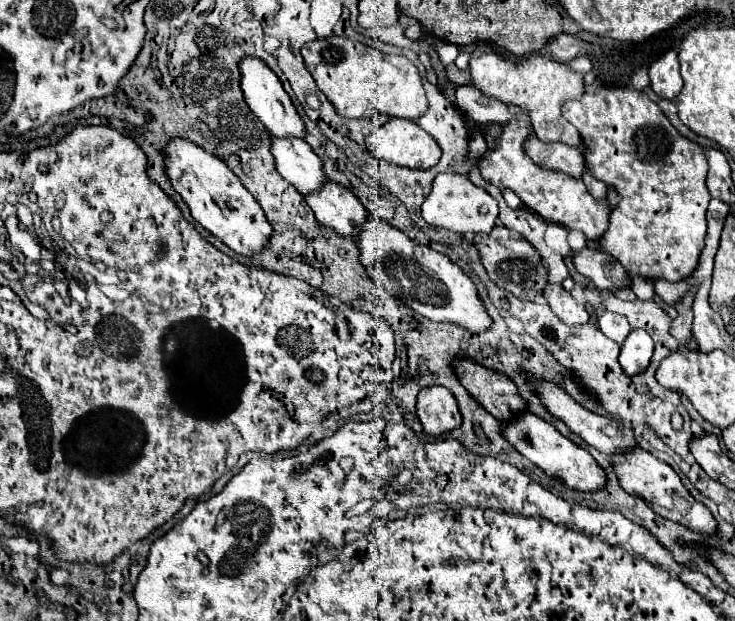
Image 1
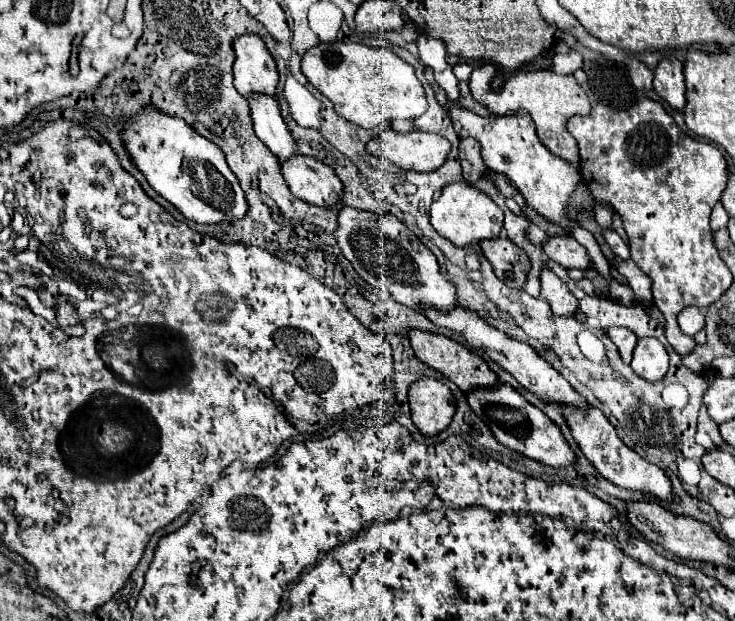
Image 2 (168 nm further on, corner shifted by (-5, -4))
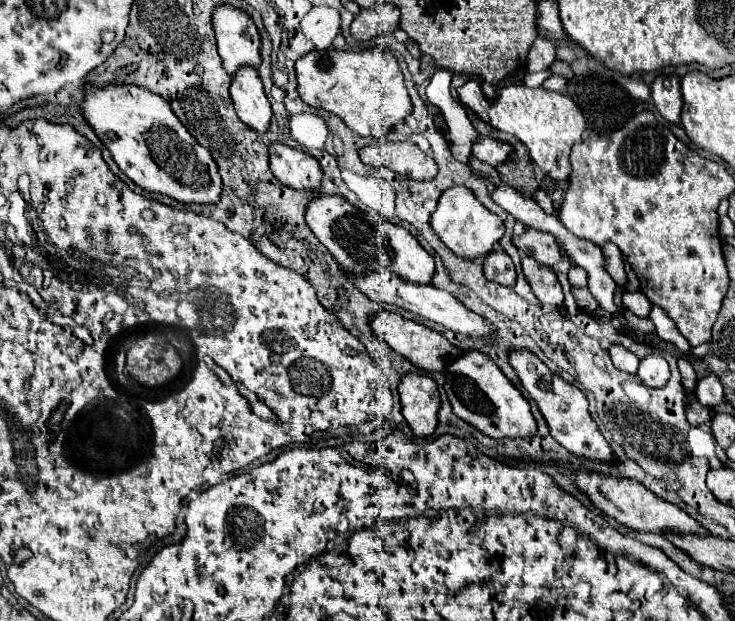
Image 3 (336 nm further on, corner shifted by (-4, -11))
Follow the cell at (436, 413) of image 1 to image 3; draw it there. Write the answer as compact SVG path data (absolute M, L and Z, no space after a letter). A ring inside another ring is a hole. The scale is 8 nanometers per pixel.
M407 373L399 383L401 413L417 437L433 435L439 423L439 391L437 383L421 373Z

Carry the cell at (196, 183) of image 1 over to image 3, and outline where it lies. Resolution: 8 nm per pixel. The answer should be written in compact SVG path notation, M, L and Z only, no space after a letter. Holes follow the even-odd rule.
M87 85L81 111L97 137L111 151L119 169L141 189L167 195L179 203L219 203L223 181L215 159L191 137L163 97L135 85L111 85L105 89Z

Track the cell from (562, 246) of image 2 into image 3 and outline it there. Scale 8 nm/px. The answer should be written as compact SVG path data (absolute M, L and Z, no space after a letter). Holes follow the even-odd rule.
M525 229L521 235L513 237L513 243L519 251L523 251L525 255L533 257L535 261L553 267L555 263L559 263L563 259L561 247L557 245L555 237L551 233L545 231L537 231L537 229Z

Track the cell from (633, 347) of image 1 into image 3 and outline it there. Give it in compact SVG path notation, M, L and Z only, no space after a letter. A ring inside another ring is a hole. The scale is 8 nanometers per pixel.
M651 353L639 361L637 377L647 387L663 387L669 381L669 365L661 355Z

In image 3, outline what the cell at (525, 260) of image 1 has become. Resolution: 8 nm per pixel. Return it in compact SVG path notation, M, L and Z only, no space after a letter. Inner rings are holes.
M495 249L491 253L485 255L483 259L483 269L485 269L485 277L489 281L495 281L499 285L507 285L507 287L515 287L515 265L511 259L507 259L507 253L501 249Z

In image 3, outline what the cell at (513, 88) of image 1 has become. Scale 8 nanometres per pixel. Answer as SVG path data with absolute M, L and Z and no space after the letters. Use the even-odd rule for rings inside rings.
M469 79L461 89L459 97L465 107L475 111L483 121L493 125L499 131L515 135L527 149L529 157L535 165L539 165L545 175L549 175L553 181L567 181L571 173L571 145L581 141L583 131L587 127L585 115L579 109L579 105L563 93L547 91L543 87L531 89L527 85L511 85L497 91L497 99L487 99L481 89L479 79Z

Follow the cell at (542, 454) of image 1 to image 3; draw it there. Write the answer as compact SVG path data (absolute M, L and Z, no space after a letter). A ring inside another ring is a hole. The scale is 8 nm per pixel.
M471 351L447 363L445 391L449 395L453 413L493 439L533 439L537 435L537 423L527 399L513 387L513 383L501 373L501 369L485 355Z

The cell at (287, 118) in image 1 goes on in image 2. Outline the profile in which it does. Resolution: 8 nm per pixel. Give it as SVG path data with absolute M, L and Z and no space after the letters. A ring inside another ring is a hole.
M242 34L234 40L234 86L236 90L248 98L248 92L268 92L274 96L278 84L276 62L268 52L264 40L258 34Z

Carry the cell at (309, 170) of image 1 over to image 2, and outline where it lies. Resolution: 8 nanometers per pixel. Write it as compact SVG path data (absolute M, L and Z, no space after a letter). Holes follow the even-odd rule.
M252 94L248 104L254 122L254 134L278 156L278 160L284 162L288 156L296 154L294 140L284 118L280 116L278 102L266 94Z

